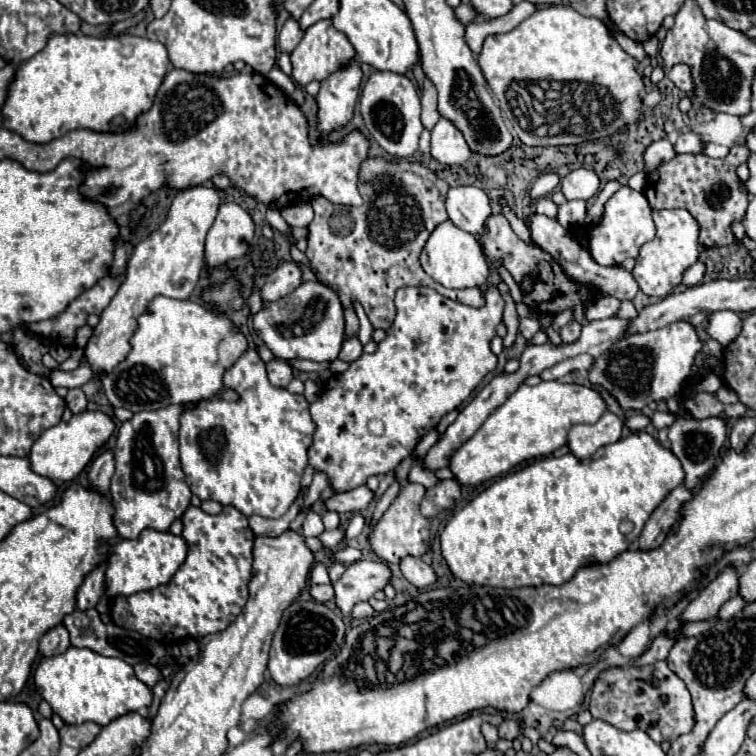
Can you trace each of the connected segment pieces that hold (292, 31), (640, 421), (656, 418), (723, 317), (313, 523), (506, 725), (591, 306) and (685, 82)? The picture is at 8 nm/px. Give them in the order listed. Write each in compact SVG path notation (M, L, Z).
M287 18L285 26L279 32L279 50L283 52L291 52L303 38L303 30L299 28L299 22L295 18Z
M637 414L637 416L627 418L627 426L629 426L629 430L633 430L633 432L643 430L647 424L651 424L651 418L645 416L645 414Z
M656 412L652 416L652 423L658 429L671 426L675 421L675 415L670 412Z
M725 310L725 312L713 312L709 316L709 328L707 328L707 332L709 332L709 336L713 340L717 340L719 344L727 346L741 332L739 316L735 312L729 312L729 310Z
M309 514L309 516L305 516L302 532L306 537L319 536L321 532L325 532L321 518L319 518L319 516L315 516L315 514Z
M507 718L501 726L499 726L499 738L505 738L505 740L515 740L523 734L523 728L517 720L511 720Z
M595 296L587 304L587 320L600 320L612 317L616 314L621 302L613 296Z
M677 64L669 70L669 80L685 94L689 94L693 90L693 80L691 80L691 72L689 72L689 66L685 64Z

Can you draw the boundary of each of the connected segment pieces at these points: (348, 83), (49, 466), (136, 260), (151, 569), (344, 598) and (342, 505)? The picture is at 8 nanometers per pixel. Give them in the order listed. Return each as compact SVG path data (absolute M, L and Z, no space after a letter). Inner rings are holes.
M353 58L351 62L347 62L321 82L317 102L319 102L319 132L323 136L345 126L353 118L353 106L359 98L361 78L363 78L361 64Z
M85 410L81 414L75 414L71 416L69 422L59 422L57 426L45 430L39 436L39 440L31 448L31 456L29 456L31 466L37 474L47 476L51 480L59 480L59 482L75 480L83 472L83 468L91 462L95 452L107 444L113 430L115 430L113 418L103 412Z
M195 186L177 192L167 220L139 242L127 262L125 278L109 302L109 306L101 312L99 324L93 328L93 338L89 338L85 346L85 360L93 368L93 372L109 374L123 358L127 358L131 350L131 336L137 330L137 318L147 310L155 296L167 296L177 300L187 300L199 282L203 272L203 246L205 236L217 216L219 210L219 192L207 186Z
M143 530L135 540L117 540L111 546L111 558L107 564L107 594L109 596L129 596L141 590L153 590L161 584L167 584L177 568L185 562L187 542L183 536L159 530Z
M359 560L359 562L353 562L351 566L347 566L345 574L335 584L335 602L337 602L339 610L343 614L349 614L357 602L369 600L369 598L373 598L373 594L377 590L383 590L391 582L391 576L393 576L391 568L381 560Z
M359 486L351 492L343 492L343 494L333 494L329 500L327 500L327 508L329 510L335 510L339 514L357 514L357 512L363 512L369 508L369 504L373 504L373 492L367 488L367 486Z

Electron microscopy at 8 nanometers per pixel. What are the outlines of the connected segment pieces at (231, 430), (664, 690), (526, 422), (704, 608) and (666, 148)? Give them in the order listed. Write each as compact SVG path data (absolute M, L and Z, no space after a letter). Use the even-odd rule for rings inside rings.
M251 350L235 362L223 380L225 386L233 388L241 396L239 402L201 402L197 408L181 414L179 450L187 484L201 500L215 500L221 506L235 506L245 516L259 514L263 518L281 518L295 502L301 490L301 476L307 466L307 450L315 432L309 402L299 394L287 392L285 388L275 388L267 378L265 362Z
M665 660L651 666L613 666L603 670L593 682L589 712L593 718L611 722L619 730L643 730L657 744L673 742L695 726L691 694Z
M541 382L537 386L521 384L509 398L495 408L481 428L453 456L451 472L465 486L477 486L499 474L507 474L517 464L549 456L567 444L567 432L573 424L595 424L607 412L599 390L569 382Z
M725 566L717 578L713 578L685 608L685 612L681 614L681 618L685 622L699 622L699 620L707 620L711 616L717 614L717 610L721 608L723 602L727 602L729 598L739 594L739 576L735 566Z
M657 140L645 150L645 172L655 170L659 164L675 158L677 152L669 140Z

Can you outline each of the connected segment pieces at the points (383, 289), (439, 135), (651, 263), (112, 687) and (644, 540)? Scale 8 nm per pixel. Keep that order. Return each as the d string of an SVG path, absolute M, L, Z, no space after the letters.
M369 158L361 166L359 184L363 192L361 208L335 206L325 198L313 198L311 202L315 218L309 224L309 246L305 254L317 278L337 292L343 308L353 308L359 302L371 324L383 330L389 330L393 324L393 298L403 286L429 286L451 300L481 308L485 300L479 288L467 288L467 298L463 290L445 290L419 264L419 254L431 230L439 222L449 220L445 194L437 186L447 182L419 162Z
M441 118L431 130L431 156L447 166L463 164L471 156L463 134L445 118Z
M659 210L653 212L653 222L657 234L651 242L645 242L635 260L635 268L631 270L639 288L647 296L667 296L675 286L681 284L683 272L697 262L699 258L699 226L695 218L687 210Z
M67 648L67 652L49 656L39 662L33 674L35 686L41 696L51 704L53 712L63 718L65 724L95 722L107 726L111 720L147 708L153 700L151 690L137 680L133 668L121 658L107 658L87 648Z
M681 484L679 488L675 488L661 504L659 508L653 512L653 516L649 518L649 522L645 524L639 540L637 540L637 548L639 550L655 550L663 544L665 536L669 534L669 530L673 528L673 524L679 520L679 512L681 506L687 504L693 498L693 494Z

